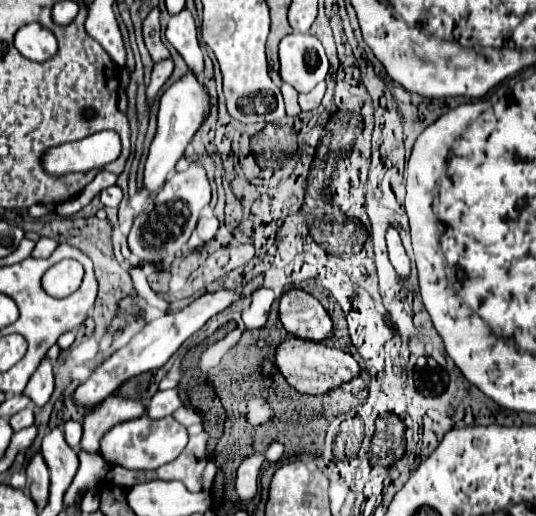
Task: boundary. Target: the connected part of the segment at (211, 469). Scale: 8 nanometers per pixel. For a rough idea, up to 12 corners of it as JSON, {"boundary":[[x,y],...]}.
{"boundary":[[209,458],[202,475],[203,490],[209,491],[214,483],[217,467]]}

